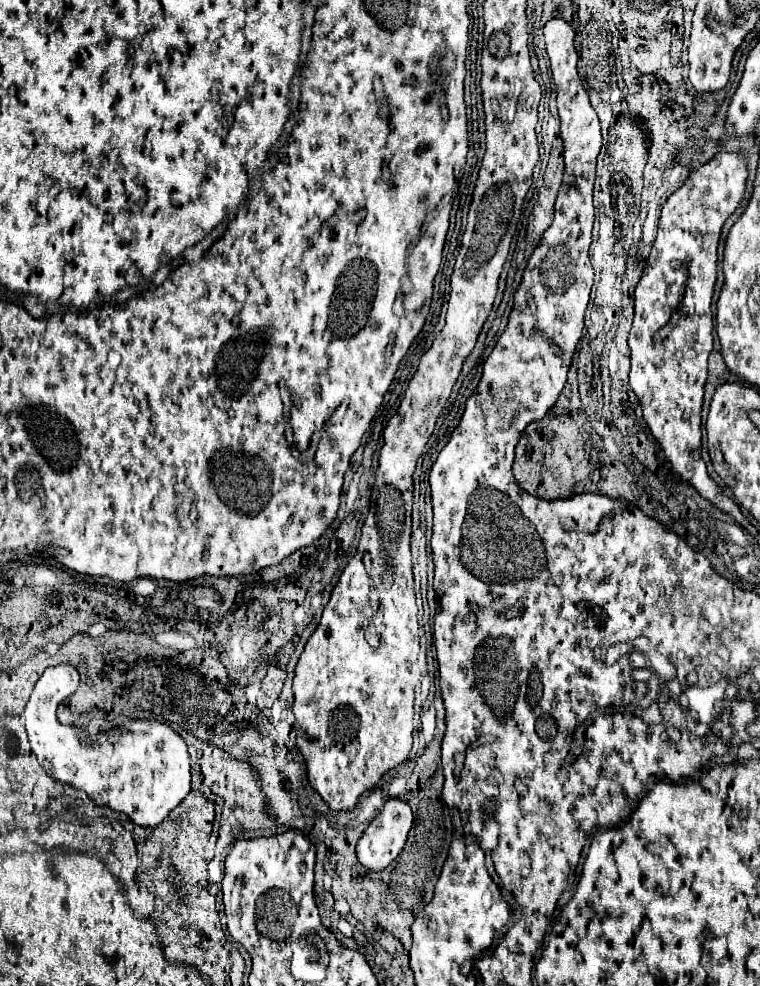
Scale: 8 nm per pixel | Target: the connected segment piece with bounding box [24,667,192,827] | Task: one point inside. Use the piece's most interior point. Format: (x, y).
(143, 770)

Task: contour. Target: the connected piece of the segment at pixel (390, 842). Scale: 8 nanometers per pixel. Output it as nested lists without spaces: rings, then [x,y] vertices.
[[[388,799],[380,815],[358,839],[358,861],[372,871],[382,871],[388,867],[402,851],[413,824],[410,805],[400,799]]]

